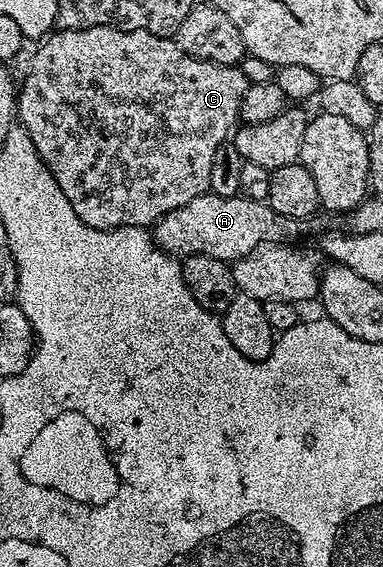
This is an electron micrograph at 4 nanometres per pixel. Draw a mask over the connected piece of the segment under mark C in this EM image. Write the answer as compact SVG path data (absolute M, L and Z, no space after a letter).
M108 26L54 30L35 48L38 49L30 60L30 69L27 70L22 84L20 80L20 87L16 92L16 120L28 134L28 138L32 138L46 169L56 178L60 190L64 190L64 198L72 202L72 210L76 210L76 214L88 227L109 230L136 226L149 229L157 224L164 214L184 206L184 202L192 202L192 198L205 194L212 178L212 157L222 144L227 143L232 129L239 123L240 102L244 102L244 94L248 94L248 86L251 84L250 79L242 73L241 67L217 64L211 60L198 60L195 56L189 56L178 45L177 39L169 35L157 36L144 30L124 30Z

